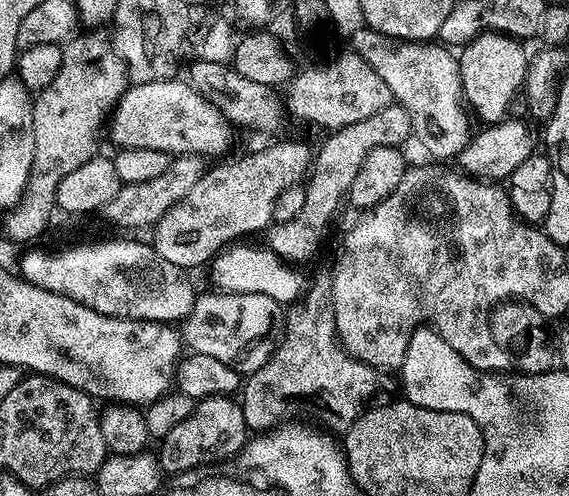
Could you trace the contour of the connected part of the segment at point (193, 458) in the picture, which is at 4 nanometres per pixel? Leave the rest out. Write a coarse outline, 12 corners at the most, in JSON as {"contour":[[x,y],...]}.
{"contour":[[232,396],[198,400],[158,444],[169,476],[234,459],[248,442]]}

